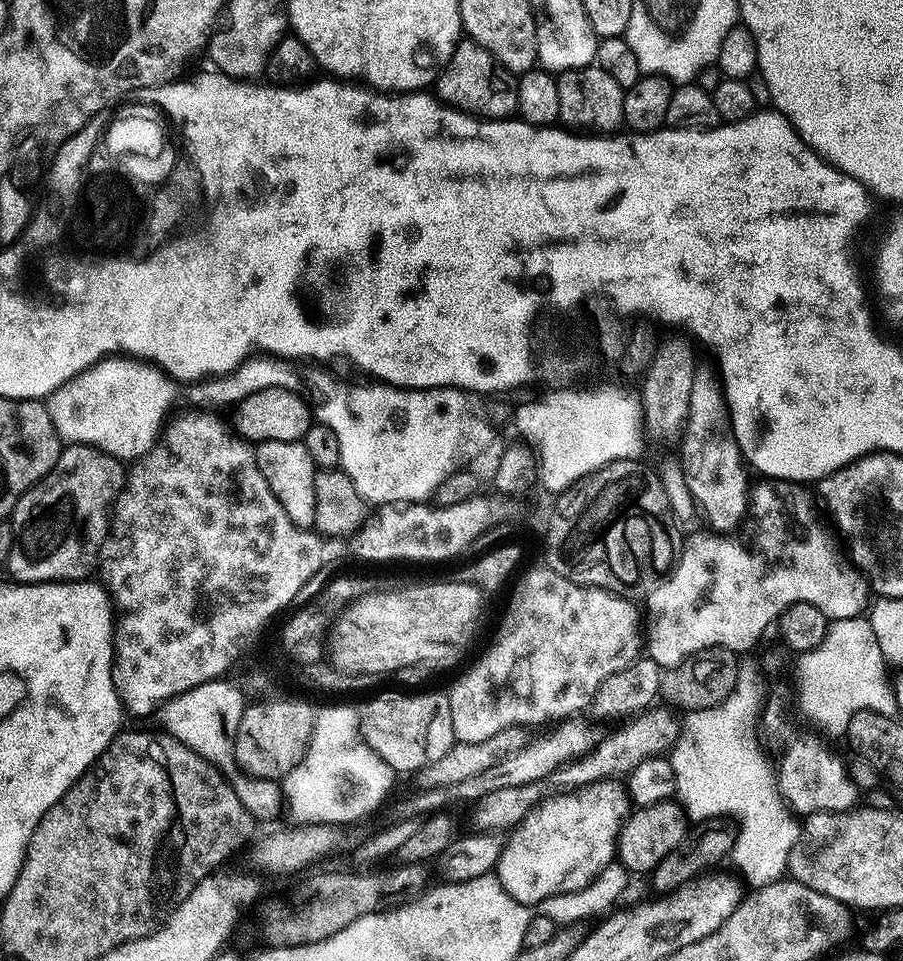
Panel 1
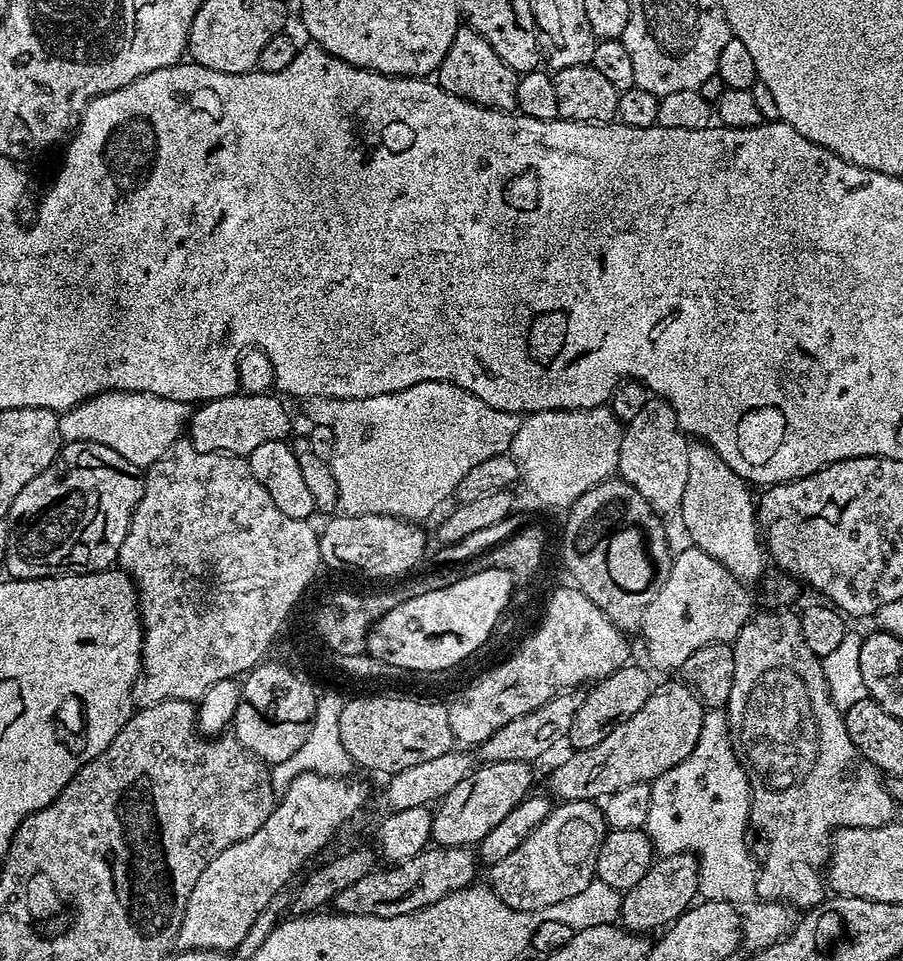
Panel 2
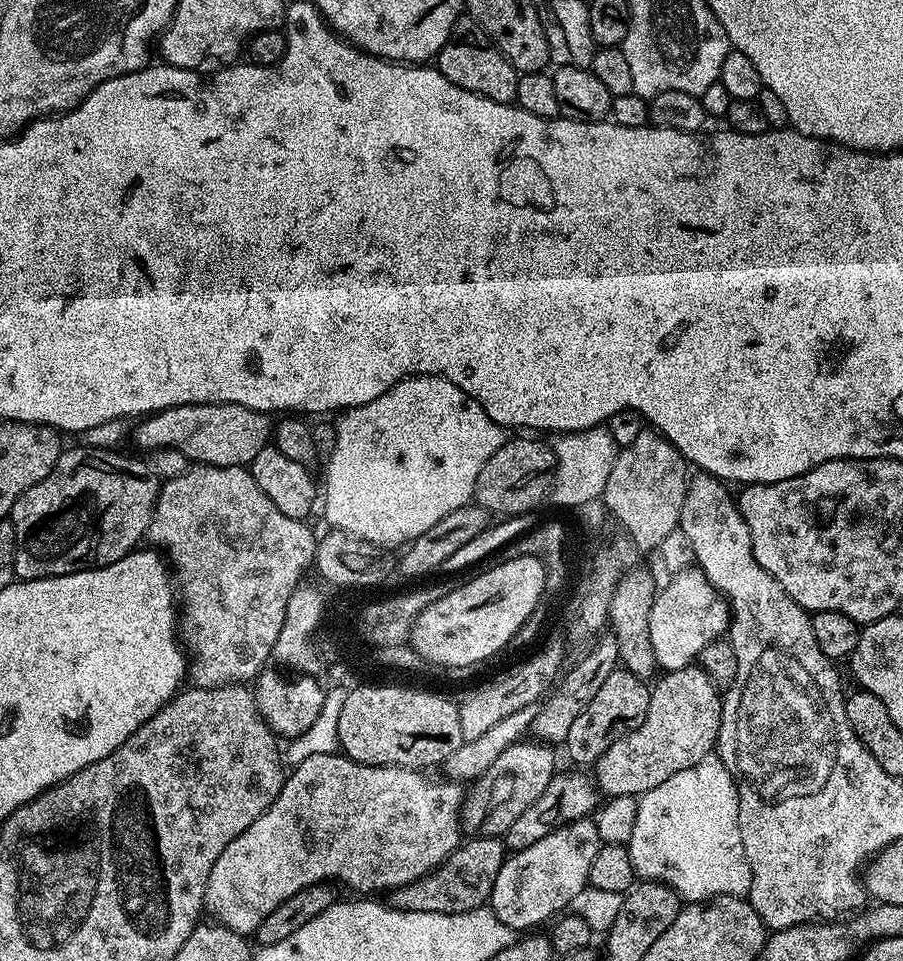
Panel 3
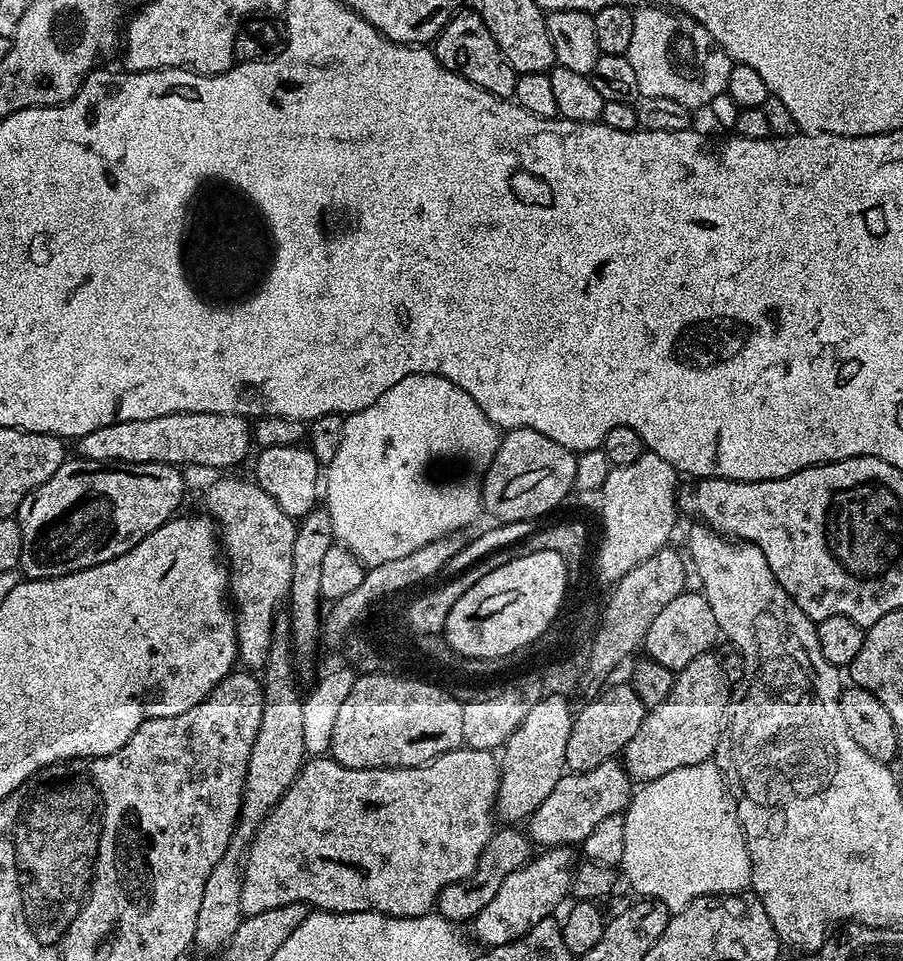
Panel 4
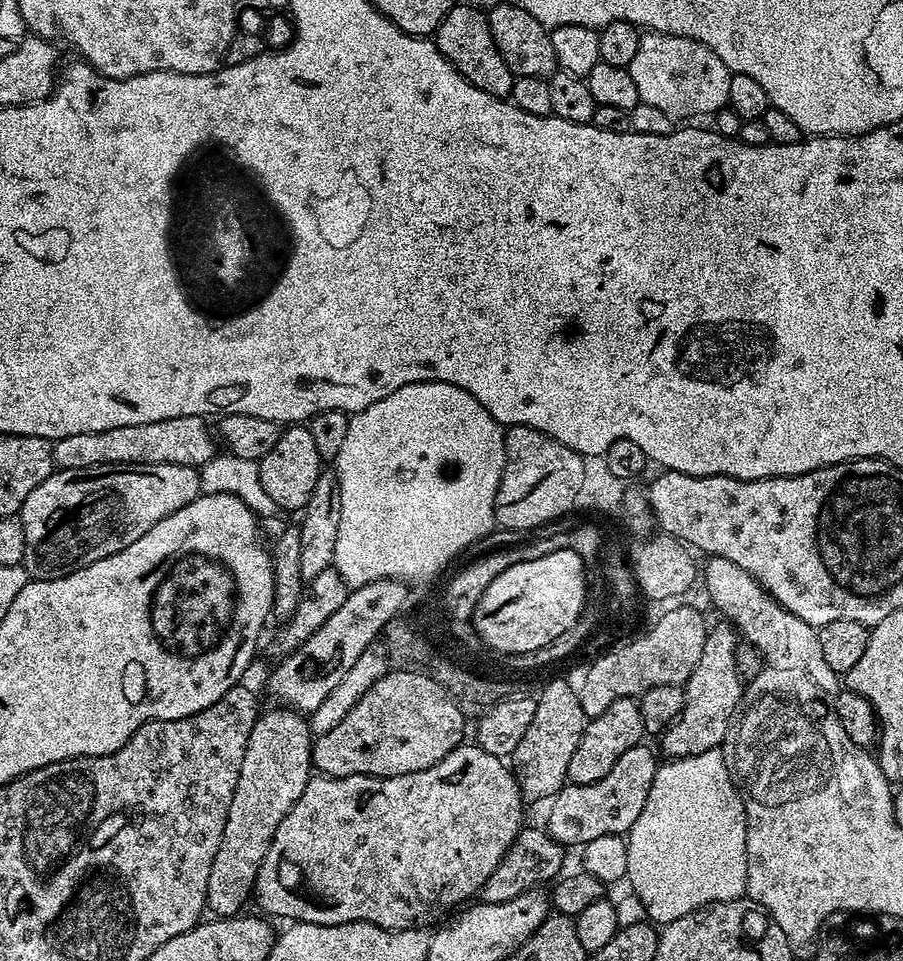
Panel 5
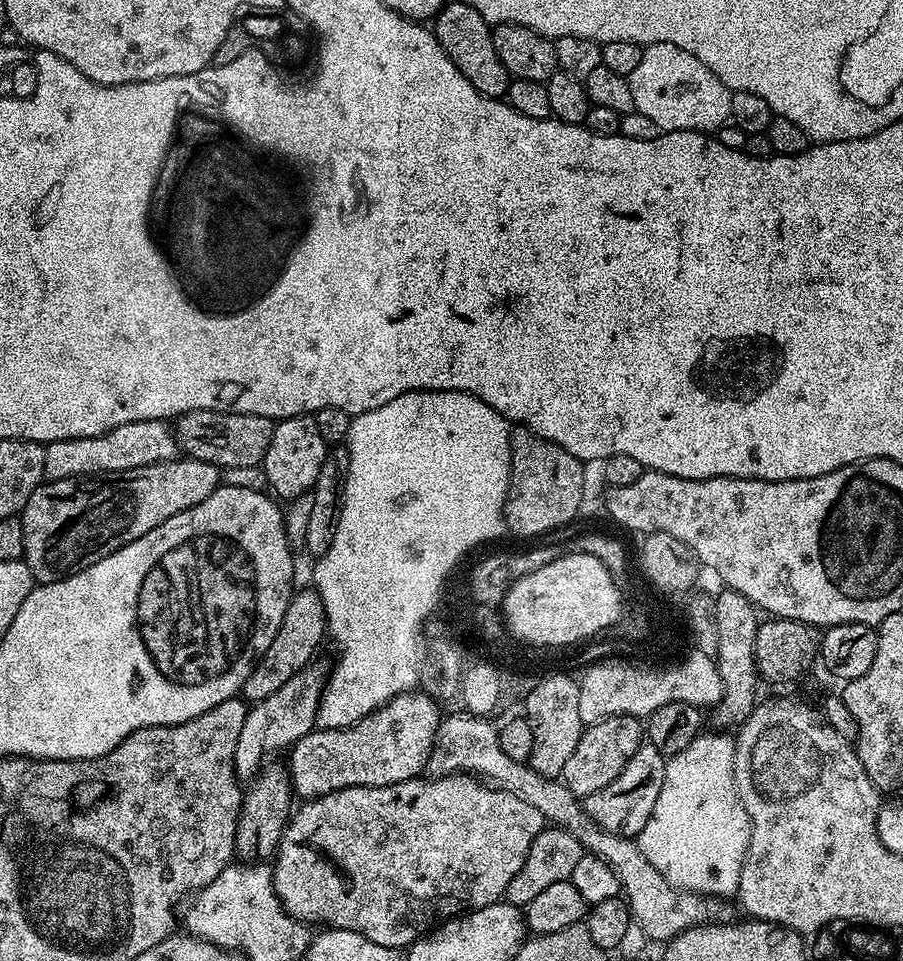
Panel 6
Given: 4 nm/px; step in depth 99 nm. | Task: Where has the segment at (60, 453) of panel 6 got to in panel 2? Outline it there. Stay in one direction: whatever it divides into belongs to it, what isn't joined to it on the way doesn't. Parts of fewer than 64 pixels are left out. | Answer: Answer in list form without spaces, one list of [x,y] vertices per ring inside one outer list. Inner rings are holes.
[[[254,392],[233,394],[203,403],[191,413],[186,432],[200,452],[230,452],[247,457],[257,446],[275,440],[288,440],[292,432],[292,416],[279,400],[279,395]]]

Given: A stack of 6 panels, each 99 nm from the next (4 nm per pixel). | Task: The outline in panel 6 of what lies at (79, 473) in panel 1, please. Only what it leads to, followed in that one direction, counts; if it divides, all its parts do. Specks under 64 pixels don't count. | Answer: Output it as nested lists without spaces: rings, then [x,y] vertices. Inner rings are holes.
[[[191,458],[167,460],[129,472],[41,483],[34,494],[30,494],[22,513],[23,561],[32,571],[33,581],[49,584],[64,580],[142,538],[142,534],[150,534],[150,530],[162,526],[166,518],[174,518],[174,514],[182,514],[182,510],[206,502],[221,484],[221,469],[210,462]]]

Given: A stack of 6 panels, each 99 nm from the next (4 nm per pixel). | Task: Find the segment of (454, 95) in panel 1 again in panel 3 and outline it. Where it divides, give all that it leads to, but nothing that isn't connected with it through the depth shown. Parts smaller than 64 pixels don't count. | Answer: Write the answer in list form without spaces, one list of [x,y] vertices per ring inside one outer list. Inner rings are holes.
[[[471,18],[457,20],[452,37],[435,56],[434,64],[443,76],[454,82],[454,86],[462,86],[462,90],[485,96],[499,104],[511,104],[516,99],[518,73],[515,66],[499,52],[492,39]]]

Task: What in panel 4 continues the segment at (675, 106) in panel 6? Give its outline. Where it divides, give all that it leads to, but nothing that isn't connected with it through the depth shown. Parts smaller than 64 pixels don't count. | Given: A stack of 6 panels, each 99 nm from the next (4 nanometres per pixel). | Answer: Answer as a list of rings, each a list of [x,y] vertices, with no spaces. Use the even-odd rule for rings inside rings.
[[[639,8],[634,11],[634,35],[630,41],[628,61],[638,77],[641,96],[671,98],[689,110],[707,109],[718,94],[727,92],[734,61],[716,44],[716,39],[685,12],[661,8]]]

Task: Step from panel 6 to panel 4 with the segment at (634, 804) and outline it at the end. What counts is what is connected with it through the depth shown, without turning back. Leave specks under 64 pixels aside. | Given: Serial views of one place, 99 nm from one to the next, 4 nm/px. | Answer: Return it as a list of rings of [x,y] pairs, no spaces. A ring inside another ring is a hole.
[[[619,759],[602,762],[602,766],[594,766],[594,770],[568,772],[558,786],[550,790],[542,806],[528,817],[526,835],[533,845],[544,850],[583,845],[586,834],[590,834],[598,822],[619,816],[627,809],[633,791],[634,781],[628,777],[627,768]]]

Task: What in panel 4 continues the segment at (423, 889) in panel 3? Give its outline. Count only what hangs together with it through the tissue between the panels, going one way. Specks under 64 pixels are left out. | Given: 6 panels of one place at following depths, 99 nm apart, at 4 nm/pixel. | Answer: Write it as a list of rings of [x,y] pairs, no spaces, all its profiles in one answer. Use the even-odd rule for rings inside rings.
[[[497,827],[493,831],[492,841],[484,847],[478,858],[478,866],[474,870],[474,874],[470,874],[458,884],[446,886],[446,890],[442,890],[436,899],[435,911],[445,920],[453,922],[475,920],[484,907],[490,906],[490,902],[494,902],[494,894],[498,894],[502,882],[506,882],[506,878],[510,878],[510,874],[514,874],[518,869],[524,867],[533,855],[534,845],[519,827]]]

